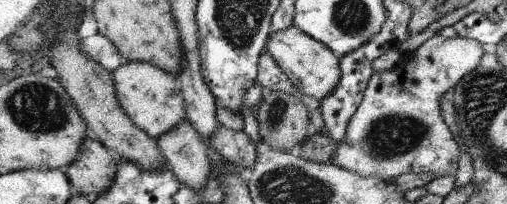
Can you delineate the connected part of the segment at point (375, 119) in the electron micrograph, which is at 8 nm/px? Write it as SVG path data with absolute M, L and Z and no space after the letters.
M438 34L427 39L415 52L403 52L400 61L388 71L374 72L363 100L348 122L347 132L331 164L356 172L359 176L397 178L402 174L431 172L434 178L456 176L459 147L442 117L441 101L481 62L487 48L466 38L442 39Z

